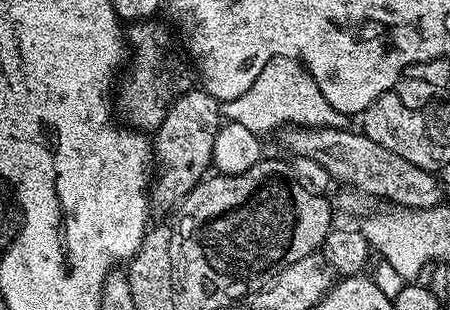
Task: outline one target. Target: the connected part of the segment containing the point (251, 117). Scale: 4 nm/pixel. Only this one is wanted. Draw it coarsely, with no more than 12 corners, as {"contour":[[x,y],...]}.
{"contour":[[272,57],[221,118],[259,136],[348,129],[293,57]]}

